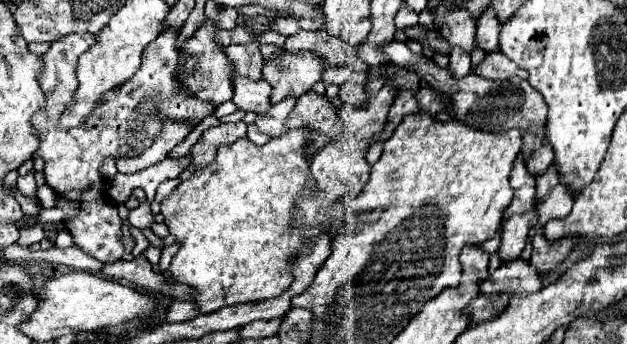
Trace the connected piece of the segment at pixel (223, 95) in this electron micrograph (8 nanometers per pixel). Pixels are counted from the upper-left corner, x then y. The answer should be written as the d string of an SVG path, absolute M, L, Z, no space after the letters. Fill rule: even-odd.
M206 19L202 23L202 27L182 47L182 59L178 63L178 73L180 73L180 77L184 77L184 83L190 85L192 93L196 93L204 101L212 101L212 103L220 105L220 103L232 99L232 95L234 95L234 89L232 89L234 63L226 57L224 47L220 43L216 43L216 39L214 39L216 31L220 31L220 29L216 27L214 21ZM189 60L194 62L194 66L189 66Z

